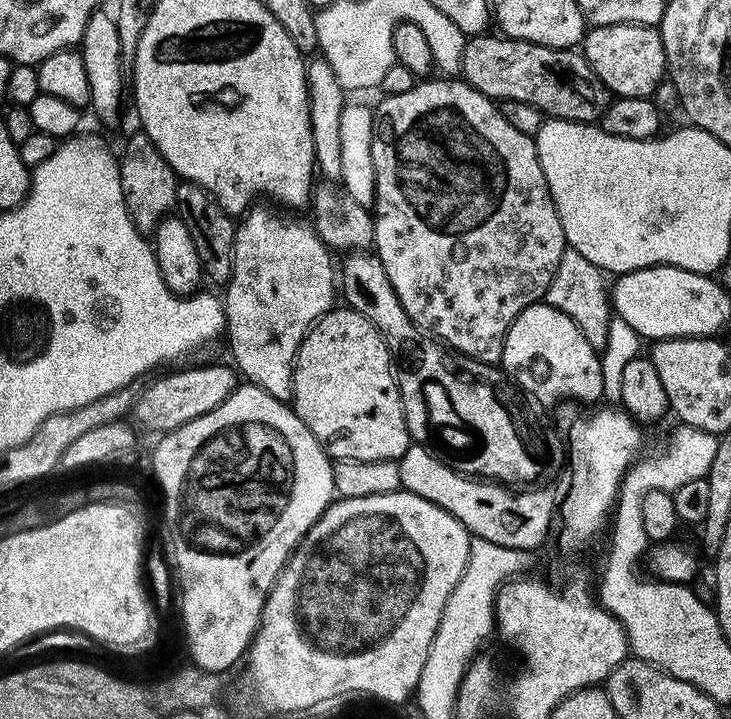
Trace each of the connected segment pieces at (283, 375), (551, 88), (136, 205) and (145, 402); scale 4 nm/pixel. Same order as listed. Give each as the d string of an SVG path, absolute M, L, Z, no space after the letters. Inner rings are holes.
M259 206L253 207L241 220L244 221L239 221L236 229L234 270L222 292L226 340L228 336L228 344L232 347L232 356L236 359L235 367L239 375L247 383L257 384L262 390L266 390L266 394L288 402L293 399L292 374L300 343L313 324L334 304L333 253L329 245L321 242L320 235L311 223L303 224L300 220L291 220L288 216L267 212Z
M488 35L465 39L459 71L464 83L497 102L526 102L548 118L572 120L576 124L599 121L610 103L610 93L594 74L583 51Z
M136 130L125 142L124 149L118 152L118 163L122 194L132 225L142 234L155 233L158 222L162 222L176 207L176 171L169 166L166 158L162 158L158 146L154 146L152 139L143 130Z
M208 364L205 368L184 368L169 376L160 376L145 392L137 395L132 405L131 419L136 419L148 432L163 434L214 410L238 386L238 376L224 364Z

